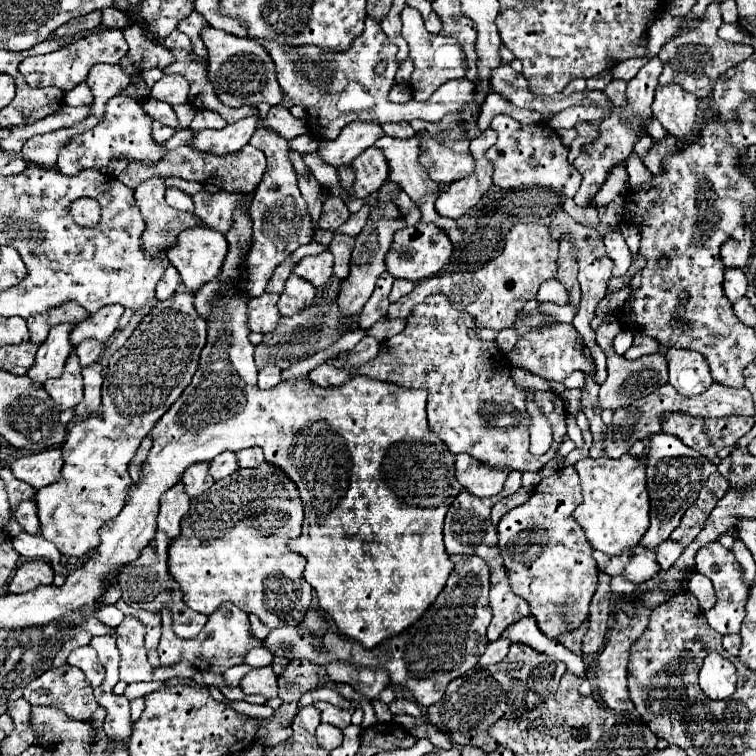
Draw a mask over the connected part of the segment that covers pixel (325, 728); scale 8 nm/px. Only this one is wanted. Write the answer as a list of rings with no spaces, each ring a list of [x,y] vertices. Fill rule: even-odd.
[[[321,724],[321,726],[317,728],[317,742],[319,742],[327,752],[331,752],[331,750],[335,750],[337,746],[341,746],[341,742],[343,742],[343,732],[341,732],[339,728],[335,728],[335,726]]]

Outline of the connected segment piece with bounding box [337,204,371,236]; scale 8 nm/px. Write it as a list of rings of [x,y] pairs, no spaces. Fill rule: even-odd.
[[[363,204],[359,212],[351,214],[349,220],[343,222],[343,224],[337,228],[337,232],[339,232],[339,234],[347,234],[347,236],[357,236],[357,234],[363,230],[363,226],[367,224],[369,216],[371,216],[371,206],[369,206],[369,204]]]

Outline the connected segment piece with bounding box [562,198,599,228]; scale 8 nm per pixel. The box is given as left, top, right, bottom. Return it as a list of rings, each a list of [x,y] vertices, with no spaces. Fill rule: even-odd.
[[[566,198],[563,202],[562,208],[573,219],[579,221],[587,227],[596,228],[599,224],[598,213],[596,207],[580,208],[578,207],[572,198]]]

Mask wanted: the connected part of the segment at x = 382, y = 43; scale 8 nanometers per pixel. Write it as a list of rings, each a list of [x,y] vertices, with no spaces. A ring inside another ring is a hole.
[[[367,18],[363,34],[351,42],[351,48],[339,54],[321,50],[317,46],[287,48],[265,40],[261,44],[267,48],[277,68],[277,80],[283,90],[281,106],[285,108],[291,108],[295,104],[303,106],[307,110],[309,132],[315,138],[337,138],[343,126],[355,120],[383,124],[383,122],[403,122],[403,120],[409,122],[413,118],[421,118],[425,122],[439,122],[443,120],[443,116],[463,110],[465,106],[471,106],[477,92],[473,82],[461,78],[461,80],[445,82],[425,102],[417,102],[417,100],[409,100],[403,104],[389,102],[389,90],[395,84],[395,72],[397,72],[397,62],[395,62],[397,46],[389,42],[381,26],[371,18]],[[381,62],[385,64],[385,72],[377,74],[375,66]]]

